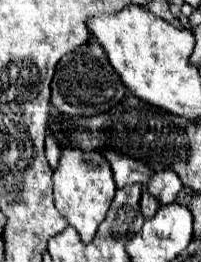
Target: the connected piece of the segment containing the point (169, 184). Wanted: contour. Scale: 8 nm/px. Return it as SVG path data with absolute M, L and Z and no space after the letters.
M172 170L156 172L150 178L148 192L160 200L160 204L170 204L176 200L176 194L180 192L180 180Z

